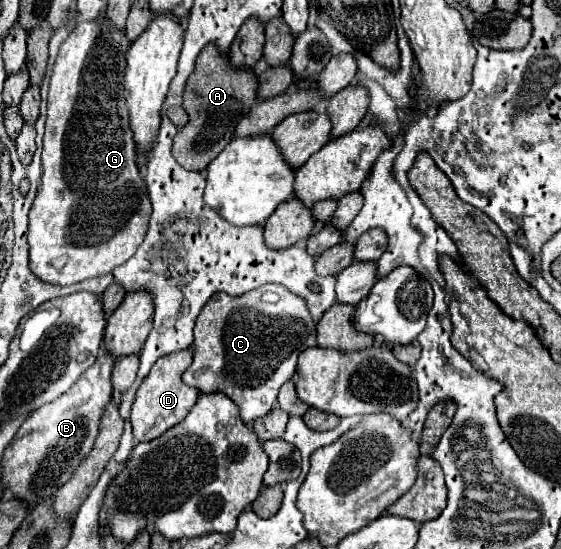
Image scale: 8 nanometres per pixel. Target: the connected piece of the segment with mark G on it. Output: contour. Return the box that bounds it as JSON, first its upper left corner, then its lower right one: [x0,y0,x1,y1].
[29,18,151,286]

